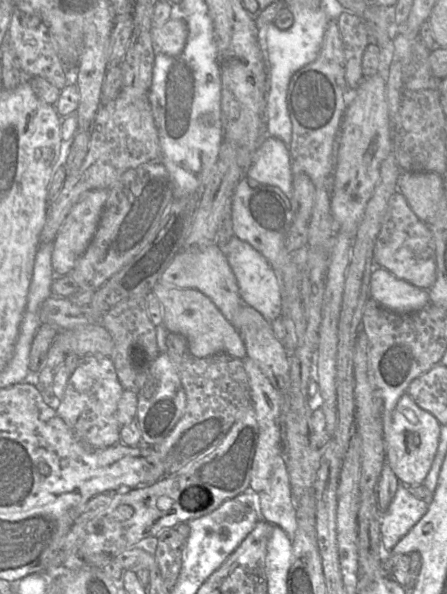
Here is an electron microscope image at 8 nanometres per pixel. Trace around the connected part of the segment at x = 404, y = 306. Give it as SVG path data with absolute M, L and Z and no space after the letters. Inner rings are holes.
M381 267L372 272L370 298L396 313L418 311L431 303L427 290L401 280Z

